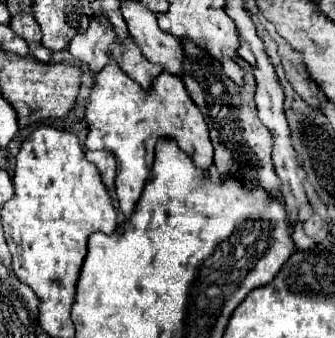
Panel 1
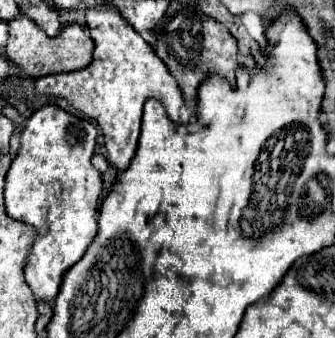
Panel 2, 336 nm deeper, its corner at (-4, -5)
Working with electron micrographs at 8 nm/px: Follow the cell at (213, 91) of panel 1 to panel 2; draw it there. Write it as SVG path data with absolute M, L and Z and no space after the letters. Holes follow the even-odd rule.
M170 3L158 27L156 55L176 77L184 93L184 101L192 113L196 113L198 109L198 89L208 77L218 75L224 77L232 87L236 85L236 71L238 71L236 39L230 35L230 31L224 25L204 15L194 3Z

